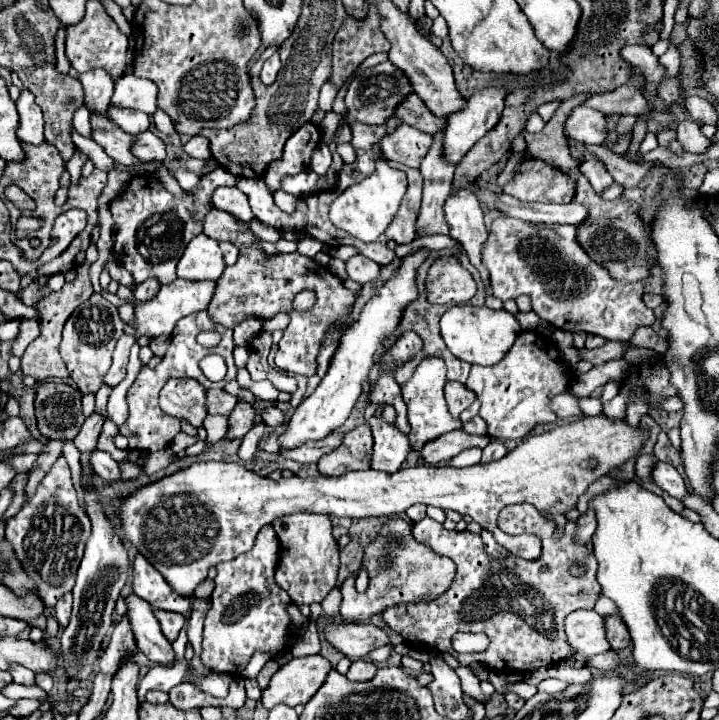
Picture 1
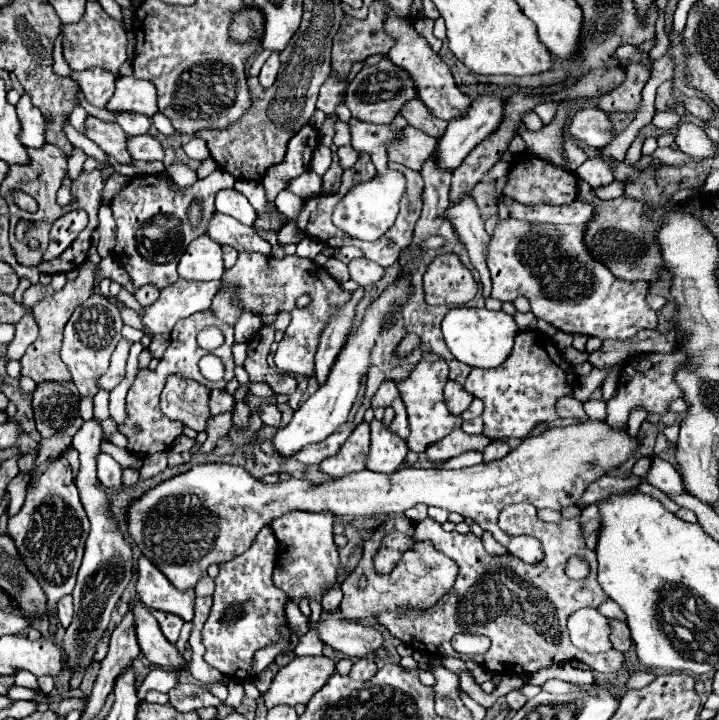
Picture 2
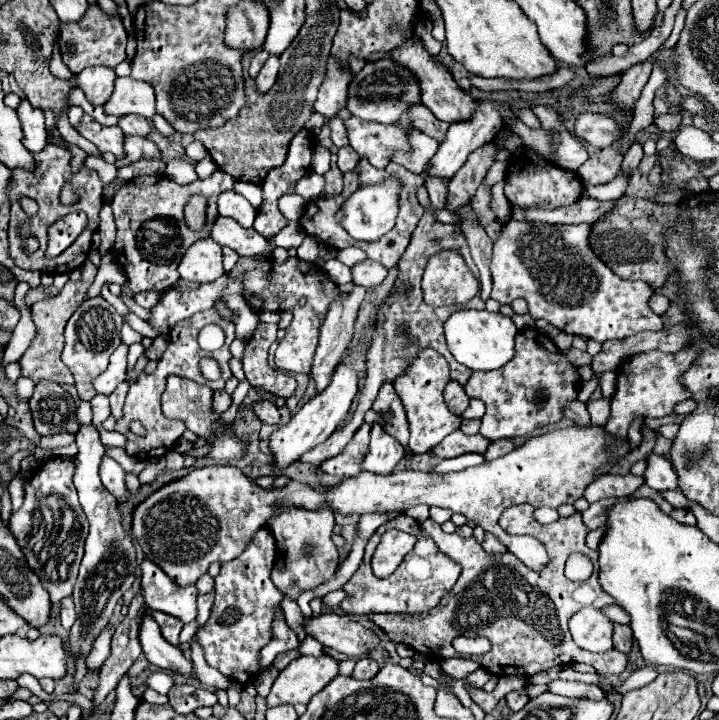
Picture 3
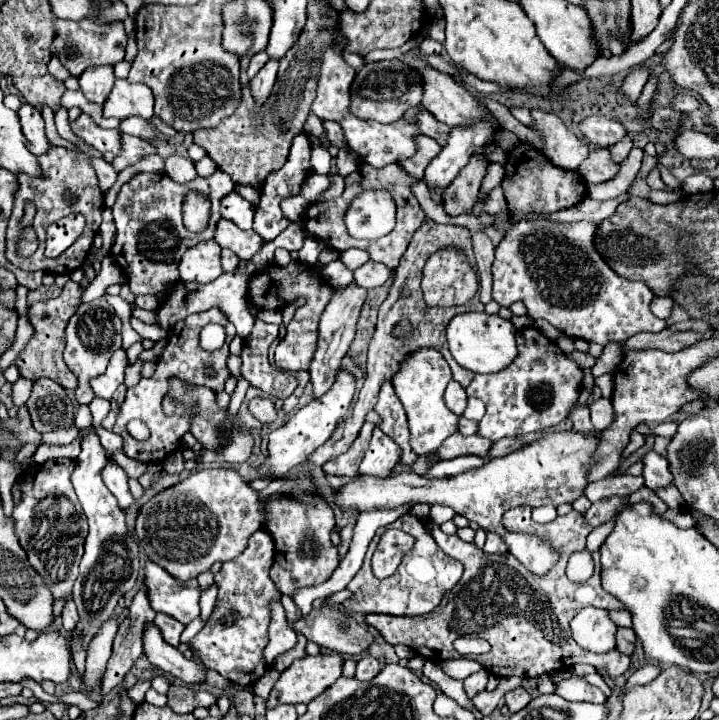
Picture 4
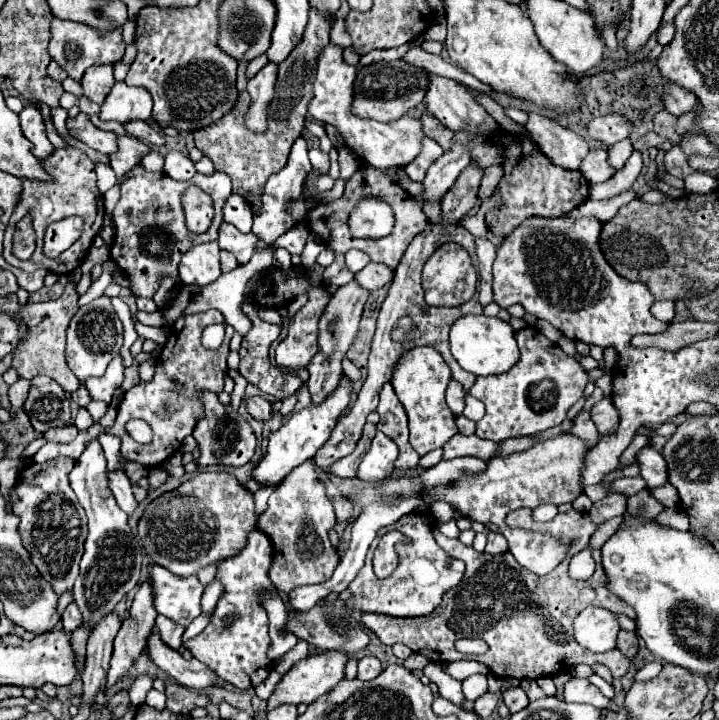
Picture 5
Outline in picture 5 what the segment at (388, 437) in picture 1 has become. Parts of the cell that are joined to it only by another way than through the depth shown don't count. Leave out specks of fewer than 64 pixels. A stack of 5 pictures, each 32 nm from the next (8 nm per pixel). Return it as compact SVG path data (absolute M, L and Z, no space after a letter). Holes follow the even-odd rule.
M378 432L358 468L356 478L358 480L386 480L394 472L396 458L398 458L398 448L394 446L394 442L382 432Z

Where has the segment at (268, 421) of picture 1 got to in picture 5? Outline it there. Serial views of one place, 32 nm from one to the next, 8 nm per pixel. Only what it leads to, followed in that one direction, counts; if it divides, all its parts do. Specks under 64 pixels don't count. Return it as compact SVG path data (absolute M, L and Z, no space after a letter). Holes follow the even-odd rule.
M252 396L252 398L244 398L244 404L246 404L246 410L252 418L256 420L262 420L266 422L270 416L272 416L272 404L260 396Z

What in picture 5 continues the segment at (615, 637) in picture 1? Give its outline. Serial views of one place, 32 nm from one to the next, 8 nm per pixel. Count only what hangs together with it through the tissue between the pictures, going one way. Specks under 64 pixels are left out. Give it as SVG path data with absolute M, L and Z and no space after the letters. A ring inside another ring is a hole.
M620 630L618 632L618 644L616 648L626 656L626 658L634 658L638 654L638 636L634 632L626 632L626 630Z

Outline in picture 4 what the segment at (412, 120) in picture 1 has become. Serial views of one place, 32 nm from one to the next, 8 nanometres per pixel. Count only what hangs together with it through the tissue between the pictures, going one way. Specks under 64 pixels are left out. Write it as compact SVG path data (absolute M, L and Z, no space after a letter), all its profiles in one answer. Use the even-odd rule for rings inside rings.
M420 110L420 114L416 116L416 122L420 126L420 132L434 138L440 146L446 144L448 140L448 134L450 134L450 128L446 128L446 124L438 122L428 110Z

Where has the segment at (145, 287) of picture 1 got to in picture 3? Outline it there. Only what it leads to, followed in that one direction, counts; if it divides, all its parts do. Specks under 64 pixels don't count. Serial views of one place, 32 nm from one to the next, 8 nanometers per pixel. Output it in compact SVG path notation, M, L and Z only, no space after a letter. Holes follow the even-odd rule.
M140 292L140 294L136 294L134 296L134 300L142 306L142 308L146 308L146 310L150 310L156 302L158 302L158 292Z

